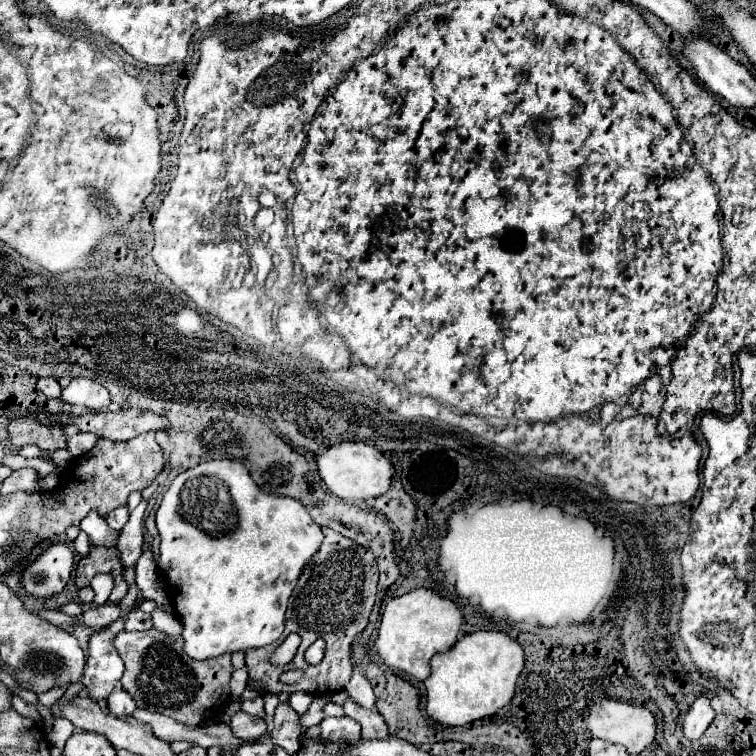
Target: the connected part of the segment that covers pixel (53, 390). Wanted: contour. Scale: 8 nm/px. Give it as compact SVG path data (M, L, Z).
M39 378L37 380L37 390L43 392L47 398L59 398L61 396L61 388L59 388L55 378Z

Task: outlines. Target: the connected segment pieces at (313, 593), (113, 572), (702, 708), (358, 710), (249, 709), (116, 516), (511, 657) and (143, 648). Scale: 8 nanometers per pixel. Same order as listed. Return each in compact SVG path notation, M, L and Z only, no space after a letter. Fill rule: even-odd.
M323 528L325 540L317 554L307 562L303 568L299 582L293 590L293 596L287 606L287 618L285 618L285 634L299 634L301 644L295 654L295 658L285 666L271 664L271 656L275 652L275 646L259 648L259 650L247 650L245 652L245 664L249 670L249 684L255 684L261 688L261 692L309 692L309 694L333 694L337 690L343 690L347 680L351 678L353 666L349 662L349 646L353 638L367 626L367 618L371 614L373 602L375 602L375 588L377 588L377 564L373 558L373 552L355 544L353 540L333 532L331 528ZM305 640L325 640L325 656L319 664L311 666L305 664L303 652L305 652ZM289 668L303 668L305 676L299 684L287 686L279 684L281 672Z
M91 546L89 554L79 560L77 564L77 576L75 586L85 588L91 584L91 578L97 574L109 574L115 580L111 602L119 602L127 594L127 582L123 578L123 566L119 562L119 550L117 548L105 548L105 546Z
M697 698L693 702L693 706L689 708L685 722L683 722L683 736L691 742L699 740L703 736L703 732L709 728L711 720L715 718L715 712L709 704L709 698Z
M347 700L343 704L343 708L349 718L353 718L361 724L365 740L387 740L387 736L389 736L387 724L377 710L365 710L365 708L357 706L353 700Z
M257 696L257 698L253 698L253 700L245 700L245 702L241 704L241 710L247 712L247 714L253 714L253 716L263 718L263 716L265 716L265 714L263 714L263 698Z
M125 506L113 510L113 512L107 516L107 524L109 524L111 528L123 528L127 520L129 520L129 510L127 510Z
M505 632L465 634L461 640L457 640L457 644L451 646L451 650L435 654L431 658L431 676L423 680L425 690L427 690L427 706L425 706L427 716L433 718L441 726L467 726L485 716L493 716L513 698L515 682L521 670L523 670L523 650Z
M155 628L147 632L119 632L113 640L119 656L125 662L125 674L121 678L123 690L133 696L139 708L149 710L149 712L159 712L165 716L171 716L183 724L189 726L199 726L205 722L205 718L219 708L225 700L229 700L229 680L231 680L231 654L223 654L221 658L211 658L211 660L193 660L183 652L183 640L181 638L169 638Z

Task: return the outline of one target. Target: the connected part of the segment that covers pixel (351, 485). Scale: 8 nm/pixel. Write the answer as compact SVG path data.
M365 442L333 444L331 448L327 448L325 454L317 456L317 470L319 470L321 480L331 490L331 494L335 494L347 502L381 496L383 492L387 492L387 488L391 484L391 476L393 476L391 462L377 448L367 446Z

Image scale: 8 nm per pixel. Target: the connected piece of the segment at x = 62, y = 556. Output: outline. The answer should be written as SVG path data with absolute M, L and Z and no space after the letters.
M65 544L49 546L23 574L23 588L35 598L59 594L73 570L73 552Z

